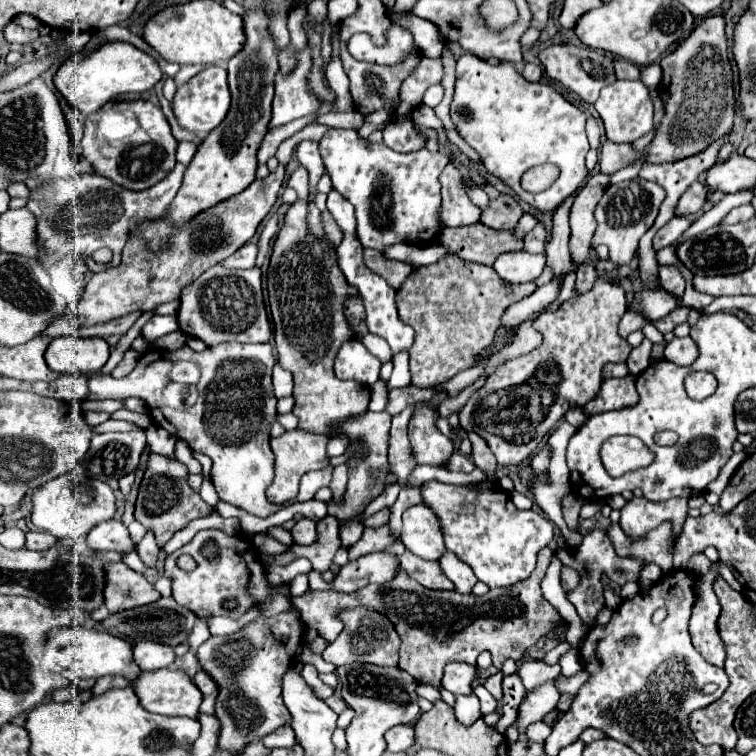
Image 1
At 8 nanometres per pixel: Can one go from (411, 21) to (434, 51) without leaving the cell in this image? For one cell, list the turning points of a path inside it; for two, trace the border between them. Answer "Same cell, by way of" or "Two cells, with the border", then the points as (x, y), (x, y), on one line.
Same cell, by way of (422, 36)

